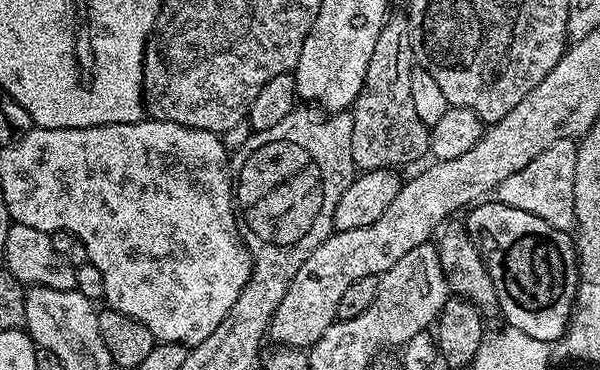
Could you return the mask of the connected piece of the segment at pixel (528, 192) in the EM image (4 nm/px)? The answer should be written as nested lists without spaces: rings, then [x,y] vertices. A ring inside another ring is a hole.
[[[575,139],[556,140],[556,144],[548,144],[532,164],[524,164],[520,172],[512,172],[508,180],[504,180],[496,191],[497,201],[508,204],[512,208],[520,208],[520,212],[532,212],[532,216],[540,216],[540,220],[548,220],[552,228],[570,232],[576,226],[576,208],[574,207],[574,181],[576,180],[576,152],[578,143]]]

